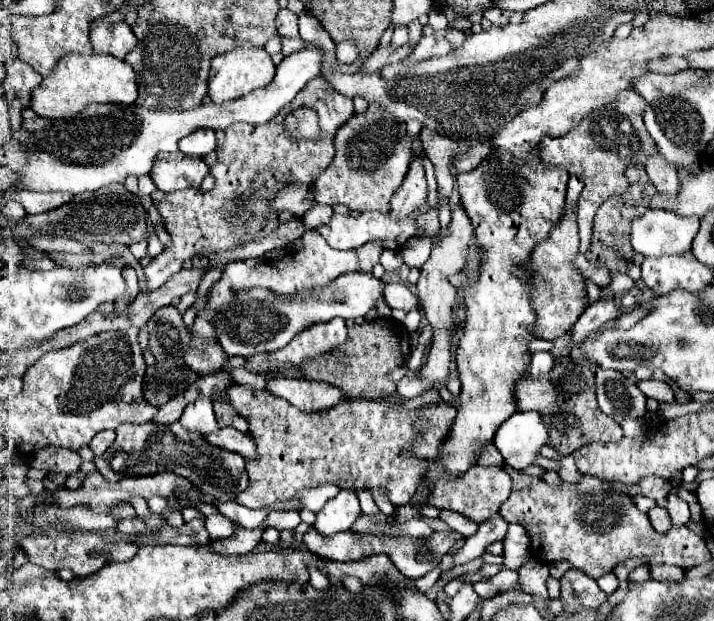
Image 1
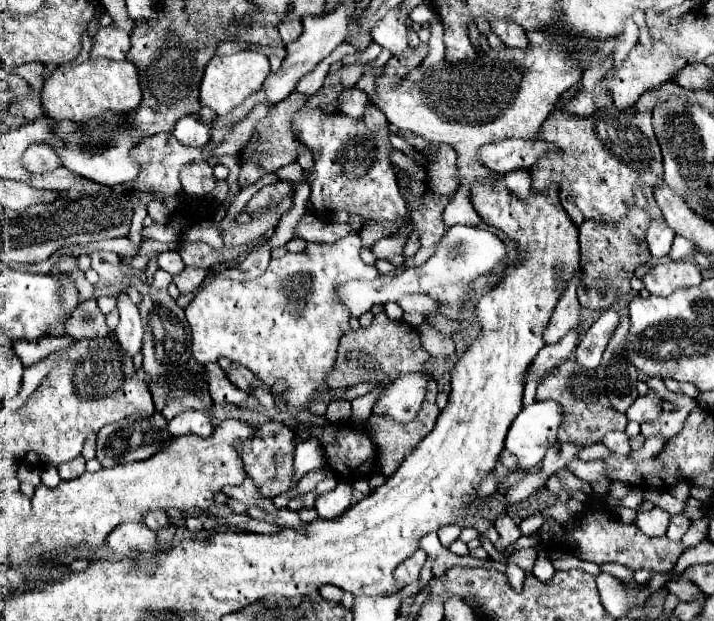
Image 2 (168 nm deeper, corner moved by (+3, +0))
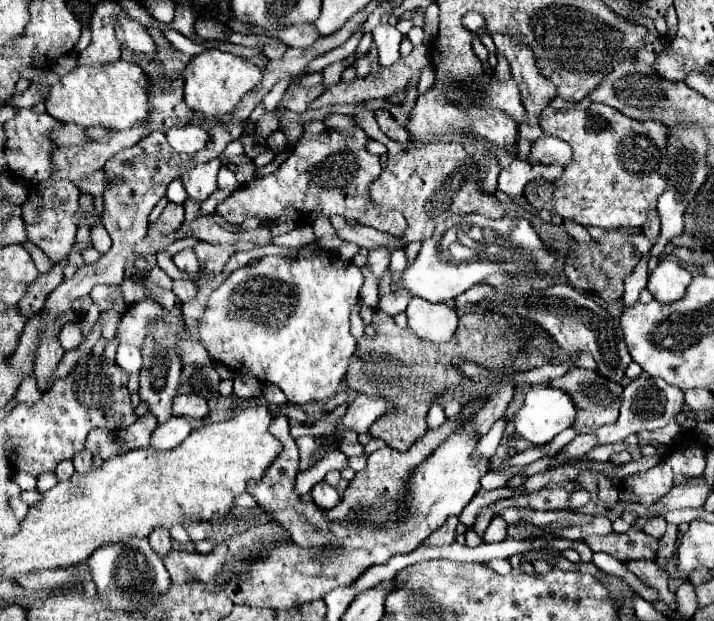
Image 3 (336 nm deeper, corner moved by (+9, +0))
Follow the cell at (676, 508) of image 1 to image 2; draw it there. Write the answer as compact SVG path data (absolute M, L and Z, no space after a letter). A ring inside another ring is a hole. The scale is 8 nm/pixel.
M677 514L677 516L671 516L669 520L669 530L667 530L667 536L671 540L681 540L681 536L689 530L691 526L691 520L685 518L685 514Z

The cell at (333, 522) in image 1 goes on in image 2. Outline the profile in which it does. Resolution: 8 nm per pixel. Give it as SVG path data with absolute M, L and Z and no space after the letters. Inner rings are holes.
M339 484L333 492L327 492L317 498L315 510L321 520L333 520L333 518L339 518L353 504L351 498L353 498L353 486Z

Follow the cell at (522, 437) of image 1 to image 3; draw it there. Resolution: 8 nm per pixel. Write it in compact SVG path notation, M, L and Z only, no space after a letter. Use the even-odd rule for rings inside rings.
M533 386L527 392L523 408L513 418L513 428L515 428L513 434L529 440L535 446L541 446L541 444L551 442L561 430L573 426L575 416L577 416L575 404L565 390L559 390L559 388L553 388L553 386Z

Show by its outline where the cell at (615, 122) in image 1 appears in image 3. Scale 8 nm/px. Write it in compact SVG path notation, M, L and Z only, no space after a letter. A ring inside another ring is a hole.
M591 104L587 110L553 110L547 106L539 118L545 134L559 136L573 148L573 162L565 166L563 176L553 182L553 212L579 222L581 226L611 228L641 228L647 222L649 212L657 210L657 198L667 190L667 138L669 128L659 122L639 122L611 106Z

